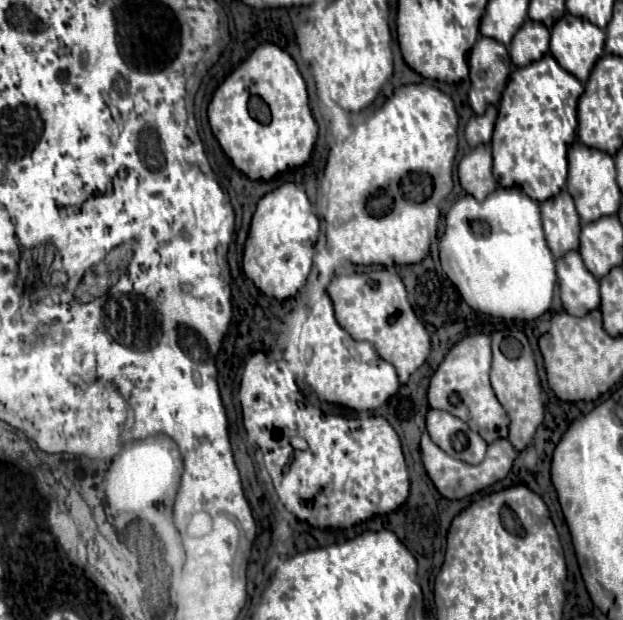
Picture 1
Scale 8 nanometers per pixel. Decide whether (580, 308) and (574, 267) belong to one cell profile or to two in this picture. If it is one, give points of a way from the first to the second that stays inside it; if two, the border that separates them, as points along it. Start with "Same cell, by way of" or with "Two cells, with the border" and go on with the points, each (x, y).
Same cell, by way of (566, 295), (572, 275)

